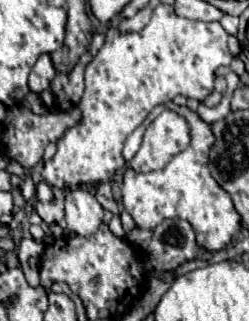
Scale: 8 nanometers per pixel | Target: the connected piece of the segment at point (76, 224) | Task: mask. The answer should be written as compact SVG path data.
M88 190L66 192L66 224L78 236L90 236L102 224L104 208Z

